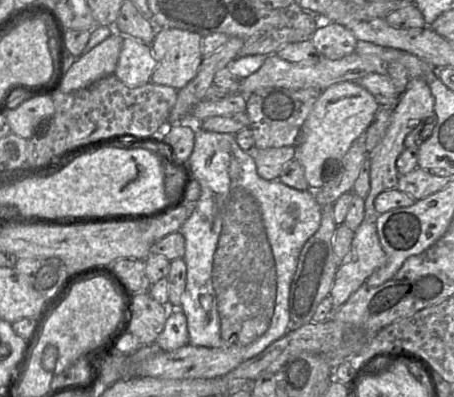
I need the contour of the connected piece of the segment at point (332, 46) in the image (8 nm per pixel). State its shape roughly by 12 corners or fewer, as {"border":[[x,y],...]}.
{"border":[[321,20],[311,35],[316,49],[336,60],[358,43],[348,28]]}

